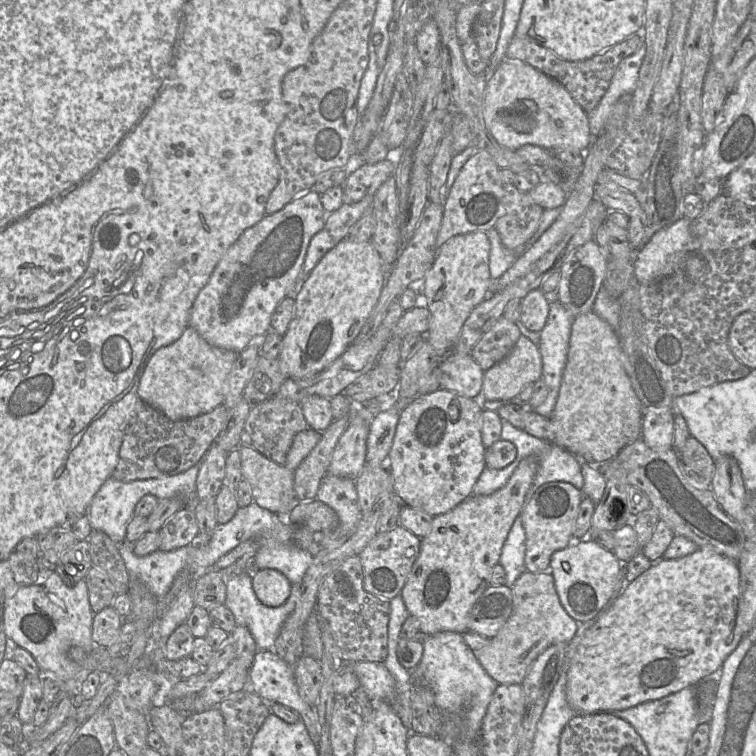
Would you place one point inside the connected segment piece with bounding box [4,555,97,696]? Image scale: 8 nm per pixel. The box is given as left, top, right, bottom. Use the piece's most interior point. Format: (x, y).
(47, 617)

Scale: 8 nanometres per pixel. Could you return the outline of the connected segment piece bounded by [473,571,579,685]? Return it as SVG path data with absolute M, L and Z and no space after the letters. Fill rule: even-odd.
M525 571L512 587L513 611L497 635L474 655L487 674L499 685L521 684L533 661L549 646L569 644L579 624L562 606L551 573Z

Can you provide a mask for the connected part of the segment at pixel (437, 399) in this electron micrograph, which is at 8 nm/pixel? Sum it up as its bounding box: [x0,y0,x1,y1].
[386,388,486,517]

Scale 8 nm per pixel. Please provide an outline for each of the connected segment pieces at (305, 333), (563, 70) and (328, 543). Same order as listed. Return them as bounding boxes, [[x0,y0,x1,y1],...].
[[280,240,385,378],[505,33,642,114],[314,474,364,550]]

